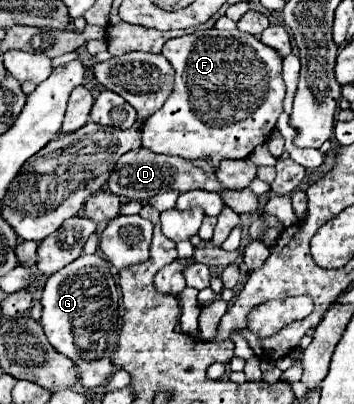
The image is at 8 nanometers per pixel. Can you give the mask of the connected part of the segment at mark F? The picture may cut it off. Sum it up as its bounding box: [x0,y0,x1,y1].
[143,27,285,171]

